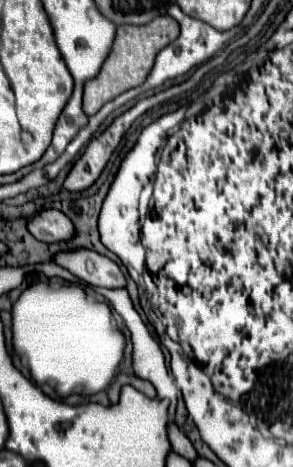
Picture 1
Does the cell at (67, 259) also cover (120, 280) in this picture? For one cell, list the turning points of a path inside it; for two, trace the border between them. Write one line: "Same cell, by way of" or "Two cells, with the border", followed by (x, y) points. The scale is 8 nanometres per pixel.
Same cell, by way of (98, 282)

